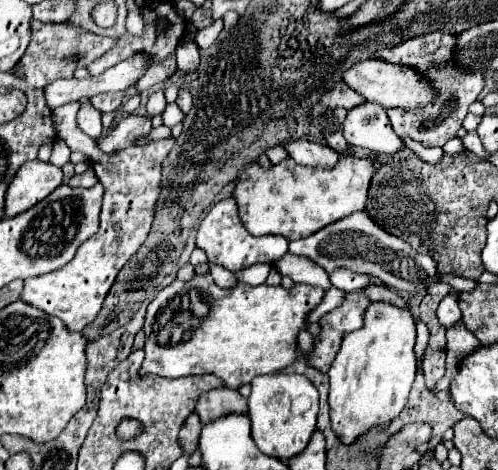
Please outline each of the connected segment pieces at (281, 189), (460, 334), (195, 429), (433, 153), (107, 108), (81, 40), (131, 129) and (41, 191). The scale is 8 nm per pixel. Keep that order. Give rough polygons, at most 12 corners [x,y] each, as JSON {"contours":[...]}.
{"contours":[[[380,162],[250,164],[234,198],[252,236],[310,236],[364,210]],[[464,324],[446,330],[446,374],[434,392],[446,390],[462,360],[482,344]],[[194,412],[184,420],[180,444],[192,454],[198,448],[202,422]],[[402,138],[412,152],[430,164],[438,164],[444,150],[424,148],[420,142]],[[120,94],[92,96],[90,104],[100,112],[114,112],[122,104]],[[32,20],[16,76],[44,88],[72,78],[118,38]],[[126,114],[96,140],[114,154],[152,130],[148,116]],[[30,160],[8,186],[12,218],[62,184],[62,168]]]}

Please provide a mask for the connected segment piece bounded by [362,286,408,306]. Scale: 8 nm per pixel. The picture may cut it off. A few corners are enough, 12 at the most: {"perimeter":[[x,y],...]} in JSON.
{"perimeter":[[366,286],[364,292],[370,300],[386,300],[406,304],[402,294],[386,286]]}

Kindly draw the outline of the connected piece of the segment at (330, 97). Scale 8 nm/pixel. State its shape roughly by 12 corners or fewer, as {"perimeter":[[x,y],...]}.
{"perimeter":[[338,82],[322,96],[322,106],[352,110],[364,96],[346,82]]}

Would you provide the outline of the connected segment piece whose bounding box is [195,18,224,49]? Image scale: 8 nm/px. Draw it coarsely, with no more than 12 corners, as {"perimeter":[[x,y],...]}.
{"perimeter":[[215,20],[198,30],[195,39],[203,39],[203,49],[216,42],[224,22]]}

